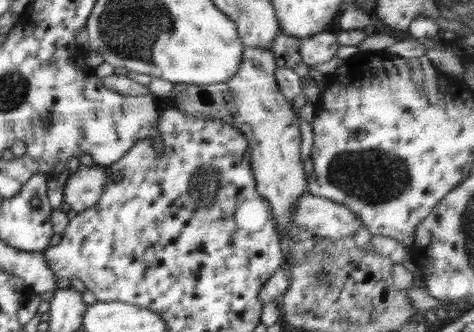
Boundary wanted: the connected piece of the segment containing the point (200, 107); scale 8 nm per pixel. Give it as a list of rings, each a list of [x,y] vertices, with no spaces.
[[[244,45],[243,62],[235,76],[217,84],[174,84],[169,97],[175,101],[175,107],[183,109],[189,115],[203,115],[225,122],[247,137],[257,192],[270,204],[277,220],[277,228],[282,232],[281,237],[292,245],[295,241],[289,239],[295,238],[299,231],[293,223],[293,210],[299,198],[308,193],[308,179],[299,151],[299,114],[293,111],[292,101],[285,98],[279,90],[275,80],[277,67],[277,59],[271,50]]]

